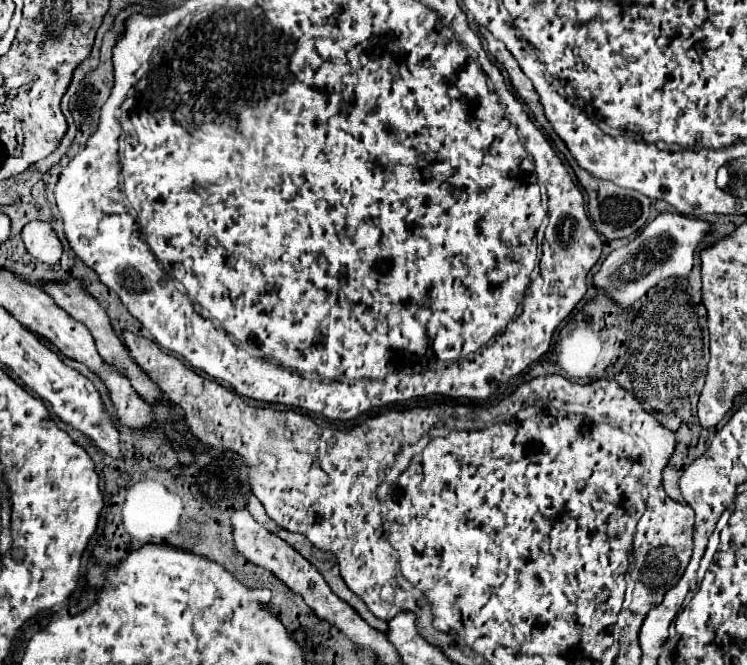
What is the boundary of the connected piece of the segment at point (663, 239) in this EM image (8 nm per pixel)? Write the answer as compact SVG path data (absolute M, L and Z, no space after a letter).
M663 212L659 214L645 230L631 240L627 246L613 250L601 270L595 274L595 286L605 290L609 298L613 298L621 308L629 308L635 300L647 294L659 280L669 276L687 276L693 266L693 254L699 240L709 232L711 224L703 220L695 220L683 214Z

